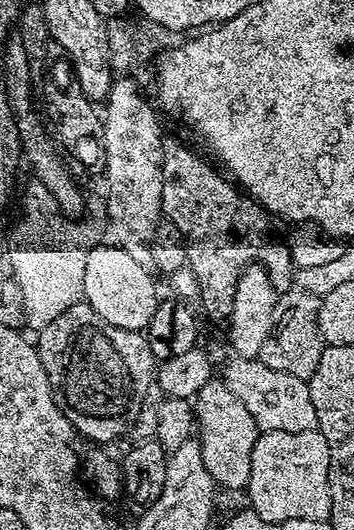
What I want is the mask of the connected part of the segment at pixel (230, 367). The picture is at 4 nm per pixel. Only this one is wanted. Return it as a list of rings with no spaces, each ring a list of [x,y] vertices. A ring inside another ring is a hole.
[[[231,357],[224,362],[222,381],[246,406],[261,431],[306,432],[317,429],[314,400],[310,400],[310,388],[305,379],[290,376],[290,372],[278,372],[262,364],[259,357]]]

